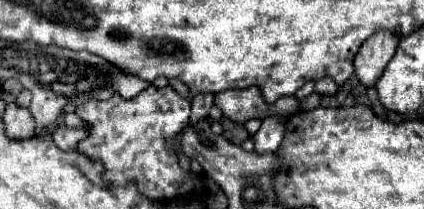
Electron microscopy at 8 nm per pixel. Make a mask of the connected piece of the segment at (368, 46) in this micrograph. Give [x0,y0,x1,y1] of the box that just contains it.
[355,31,399,87]

